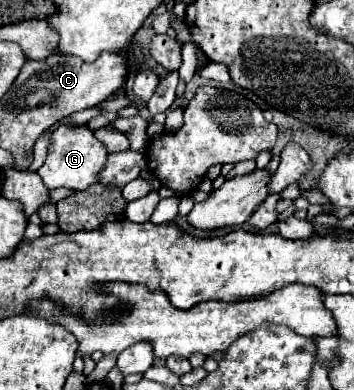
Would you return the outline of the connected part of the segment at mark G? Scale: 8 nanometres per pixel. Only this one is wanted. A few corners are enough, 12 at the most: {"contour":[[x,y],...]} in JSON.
{"contour":[[86,125],[50,135],[38,175],[48,189],[96,183],[106,147]]}

